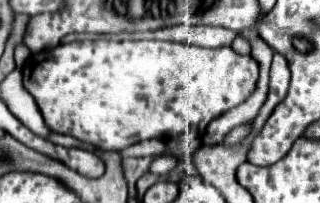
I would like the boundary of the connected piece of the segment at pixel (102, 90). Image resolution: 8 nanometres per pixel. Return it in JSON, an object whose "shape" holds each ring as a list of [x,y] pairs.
{"shape":[[[86,40],[86,42],[70,42],[70,44],[60,44],[56,48],[50,48],[50,50],[42,50],[38,54],[32,54],[24,68],[22,68],[22,74],[24,74],[24,88],[34,96],[42,116],[44,116],[44,122],[48,124],[50,130],[54,132],[60,132],[60,134],[68,134],[68,136],[74,136],[82,142],[88,142],[96,148],[102,148],[102,150],[124,150],[132,144],[138,144],[142,140],[150,140],[150,138],[160,138],[160,140],[172,140],[172,138],[178,138],[182,136],[184,132],[192,132],[196,138],[202,138],[204,132],[206,132],[206,126],[216,118],[220,116],[222,112],[242,104],[252,92],[254,92],[254,86],[258,82],[258,62],[252,58],[252,56],[242,56],[242,54],[236,54],[230,46],[222,46],[222,48],[202,48],[202,46],[190,46],[190,44],[178,44],[178,42],[160,42],[160,40],[138,40],[138,42],[130,42],[130,40],[124,40],[124,42],[116,42],[116,40]]]}

